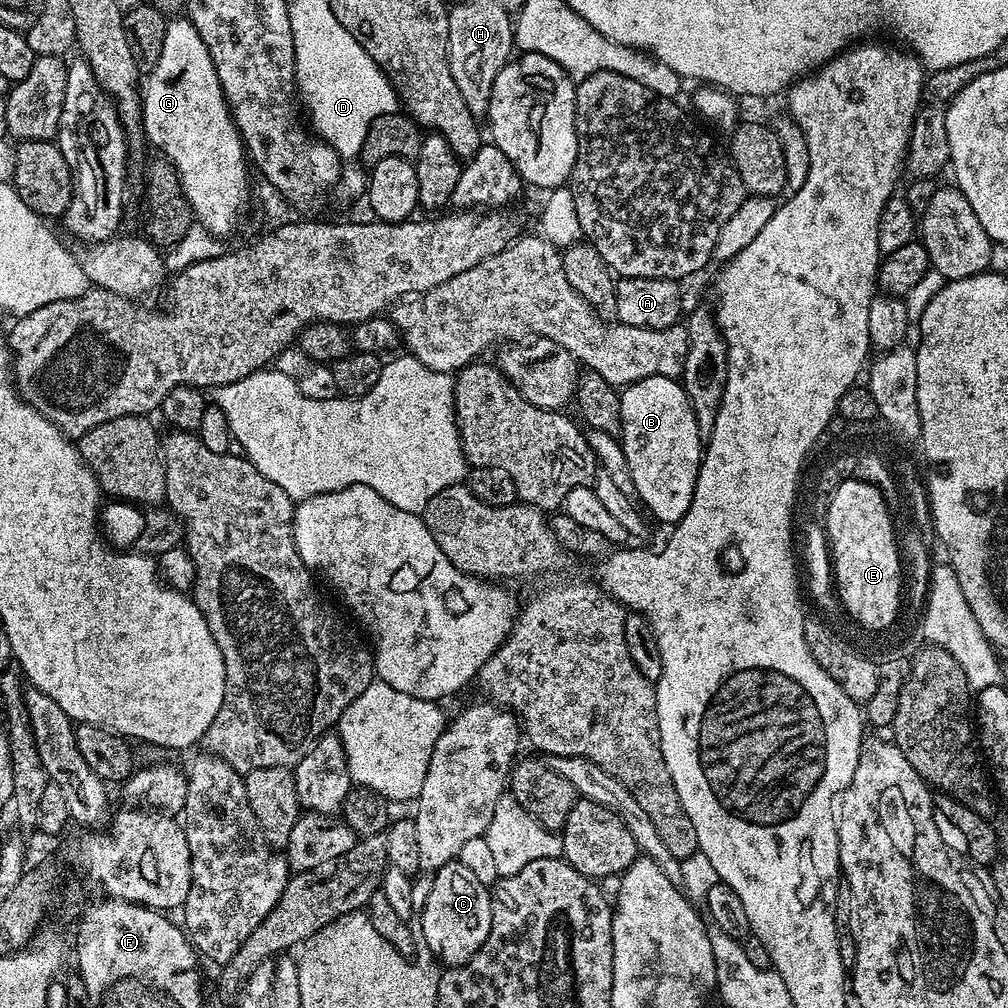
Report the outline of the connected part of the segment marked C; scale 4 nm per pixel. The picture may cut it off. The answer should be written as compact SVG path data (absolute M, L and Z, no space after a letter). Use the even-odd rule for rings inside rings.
M453 862L435 869L432 880L432 889L428 892L428 897L424 900L424 909L419 909L418 920L420 916L419 935L422 937L422 944L429 948L438 959L441 965L455 966L457 964L465 964L467 960L478 951L486 942L486 938L490 934L490 926L492 925L492 894L489 885L478 882L478 878L474 878L471 870L466 870L466 866L462 866L459 862Z

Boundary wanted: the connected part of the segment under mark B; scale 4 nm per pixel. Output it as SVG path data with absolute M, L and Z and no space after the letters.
M651 376L627 385L620 392L620 405L622 422L618 439L624 446L626 462L630 466L630 478L634 478L634 490L639 503L651 519L653 516L654 519L668 524L667 526L675 526L690 510L702 459L702 437L698 422L694 422L690 398L679 379Z

